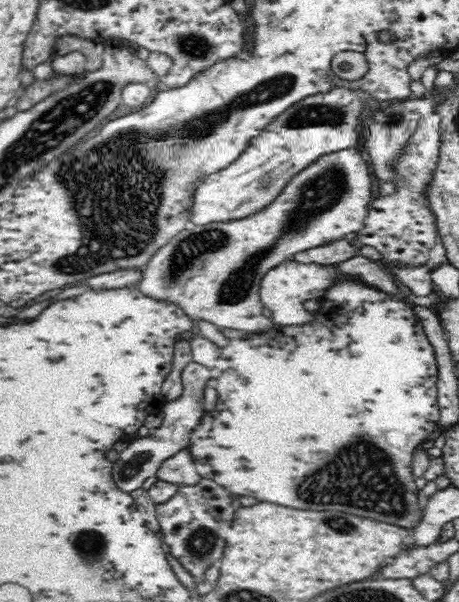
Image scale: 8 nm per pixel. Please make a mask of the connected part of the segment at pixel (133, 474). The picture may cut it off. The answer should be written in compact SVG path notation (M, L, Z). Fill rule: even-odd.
M192 361L181 374L183 390L176 400L167 401L161 410L164 421L162 425L151 431L148 438L137 437L128 439L127 448L120 453L118 460L114 462L113 480L120 486L123 492L132 492L142 487L146 478L157 475L159 467L164 460L178 454L182 448L187 448L190 443L190 435L201 424L207 411L204 409L204 386L200 383L207 383L211 378L210 370L198 362Z

